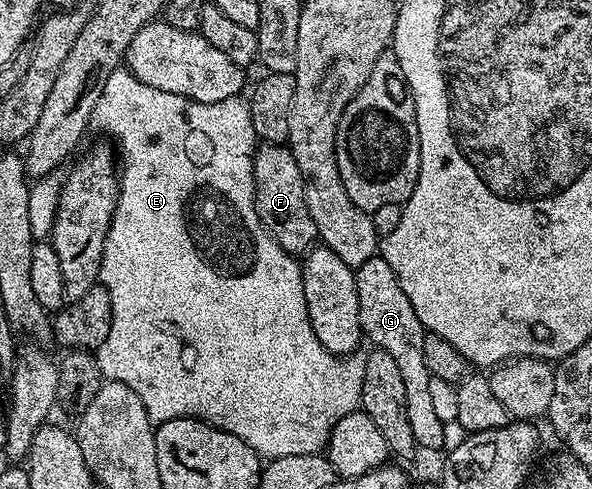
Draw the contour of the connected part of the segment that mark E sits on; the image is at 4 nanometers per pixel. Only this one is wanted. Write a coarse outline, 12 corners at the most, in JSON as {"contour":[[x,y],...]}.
{"contour":[[123,66],[100,377],[322,453],[365,359],[257,218],[250,103]]}

